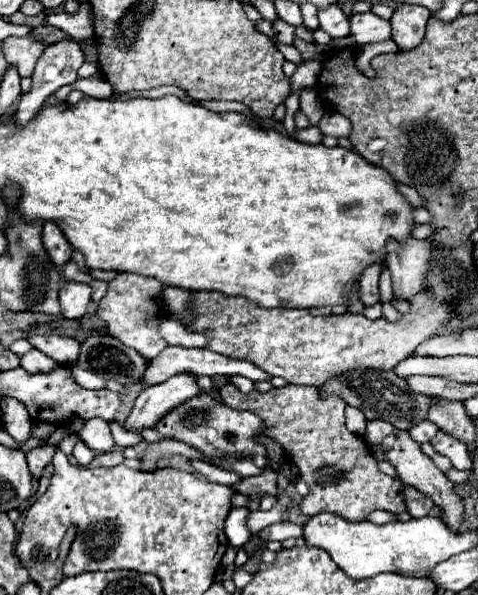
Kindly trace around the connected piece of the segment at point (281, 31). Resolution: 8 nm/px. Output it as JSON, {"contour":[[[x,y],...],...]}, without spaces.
{"contour":[[[282,19],[280,21],[276,21],[276,25],[274,25],[274,31],[276,31],[276,37],[278,37],[278,41],[280,43],[284,43],[284,45],[294,45],[294,27],[292,25],[288,25],[288,23],[284,23]]]}

